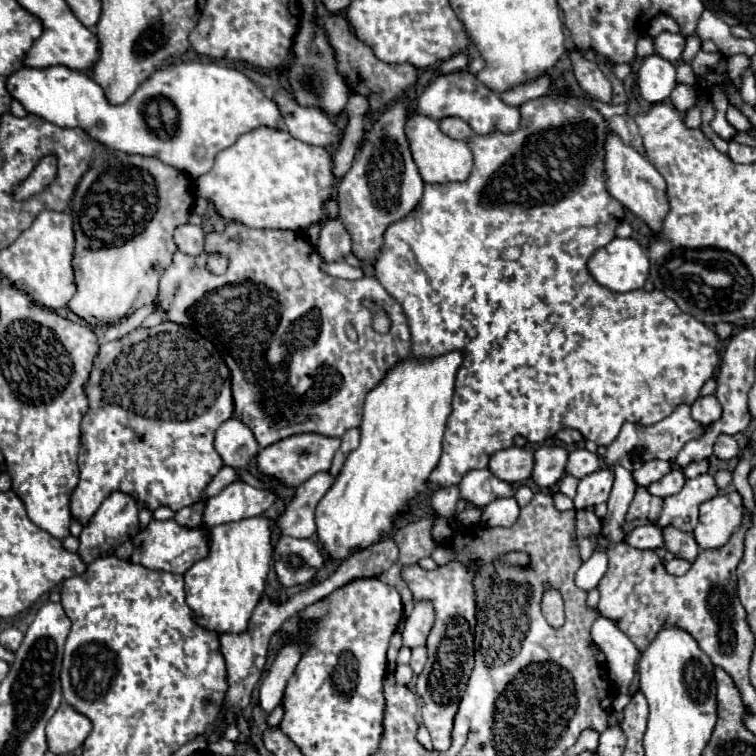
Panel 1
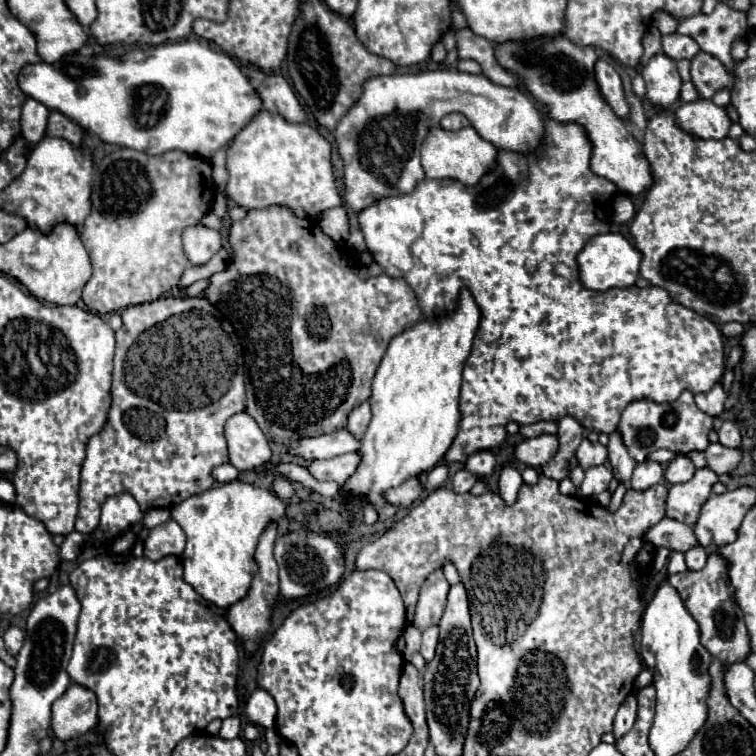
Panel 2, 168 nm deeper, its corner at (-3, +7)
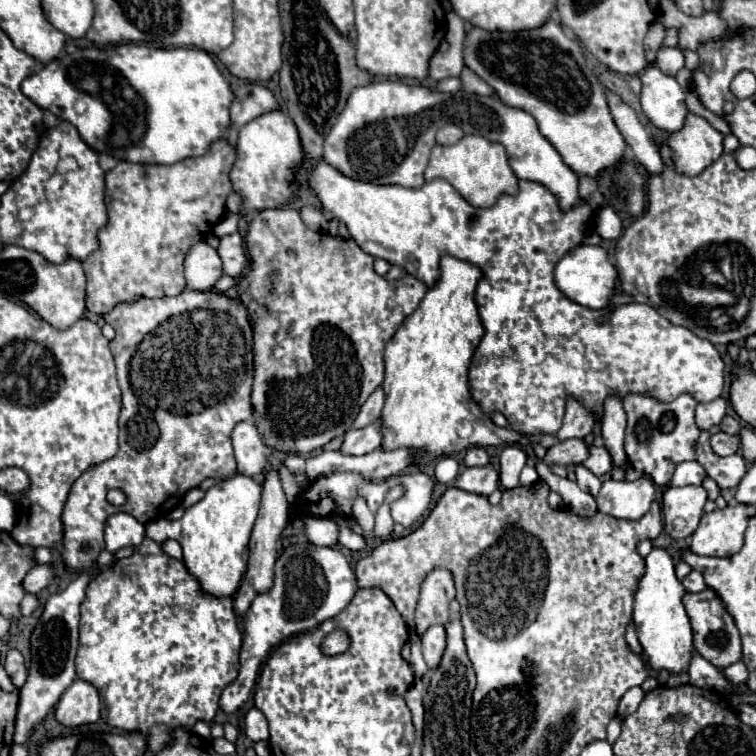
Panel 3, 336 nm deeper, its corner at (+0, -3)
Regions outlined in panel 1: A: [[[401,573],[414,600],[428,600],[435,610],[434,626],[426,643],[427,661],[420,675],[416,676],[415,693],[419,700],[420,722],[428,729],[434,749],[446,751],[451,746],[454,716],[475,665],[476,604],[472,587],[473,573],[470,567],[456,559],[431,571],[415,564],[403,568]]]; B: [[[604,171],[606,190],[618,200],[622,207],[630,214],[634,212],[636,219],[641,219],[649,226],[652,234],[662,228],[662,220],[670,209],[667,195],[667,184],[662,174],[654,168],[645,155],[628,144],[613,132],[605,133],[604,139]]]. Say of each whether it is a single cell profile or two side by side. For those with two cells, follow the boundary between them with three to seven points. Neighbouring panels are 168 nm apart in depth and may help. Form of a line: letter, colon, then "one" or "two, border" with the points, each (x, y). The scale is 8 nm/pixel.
A: one
B: one

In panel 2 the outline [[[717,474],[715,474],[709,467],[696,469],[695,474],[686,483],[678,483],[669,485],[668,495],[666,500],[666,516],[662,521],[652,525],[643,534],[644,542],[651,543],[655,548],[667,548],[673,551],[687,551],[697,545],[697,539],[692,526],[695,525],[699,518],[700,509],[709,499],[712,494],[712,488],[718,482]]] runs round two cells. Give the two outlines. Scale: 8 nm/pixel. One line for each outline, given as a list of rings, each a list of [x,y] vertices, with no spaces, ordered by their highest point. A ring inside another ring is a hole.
[[[703,467],[696,469],[693,477],[686,483],[669,485],[666,516],[694,526],[701,507],[712,494],[713,485],[718,482],[717,477],[709,467]]]
[[[667,516],[649,527],[642,538],[644,542],[651,543],[655,548],[664,547],[672,552],[684,552],[698,544],[692,526]]]

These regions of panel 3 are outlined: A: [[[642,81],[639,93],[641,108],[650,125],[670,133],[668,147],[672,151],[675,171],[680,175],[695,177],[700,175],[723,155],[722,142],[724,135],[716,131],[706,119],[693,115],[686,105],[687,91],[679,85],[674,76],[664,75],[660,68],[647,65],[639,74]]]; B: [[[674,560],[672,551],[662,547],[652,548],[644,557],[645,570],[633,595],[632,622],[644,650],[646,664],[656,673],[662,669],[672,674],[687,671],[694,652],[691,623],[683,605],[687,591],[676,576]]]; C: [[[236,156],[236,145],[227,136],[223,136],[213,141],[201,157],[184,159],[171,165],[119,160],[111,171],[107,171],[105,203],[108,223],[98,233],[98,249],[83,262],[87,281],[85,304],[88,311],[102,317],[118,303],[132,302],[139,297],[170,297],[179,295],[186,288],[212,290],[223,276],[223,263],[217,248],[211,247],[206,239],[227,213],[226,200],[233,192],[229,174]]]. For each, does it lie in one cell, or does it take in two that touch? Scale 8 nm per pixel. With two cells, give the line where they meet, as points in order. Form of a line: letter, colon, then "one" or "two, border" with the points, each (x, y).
A: two, border (688, 111), (683, 125), (670, 134)
B: one
C: two, border (205, 239), (200, 240), (184, 258), (183, 268), (187, 287)

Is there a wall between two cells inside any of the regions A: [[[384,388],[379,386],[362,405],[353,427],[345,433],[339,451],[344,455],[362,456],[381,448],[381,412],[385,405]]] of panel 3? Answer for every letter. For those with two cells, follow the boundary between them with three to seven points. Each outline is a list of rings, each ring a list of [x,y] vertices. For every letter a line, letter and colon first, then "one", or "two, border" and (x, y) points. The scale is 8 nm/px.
A: two, border (380, 418), (376, 418), (366, 426), (353, 427)

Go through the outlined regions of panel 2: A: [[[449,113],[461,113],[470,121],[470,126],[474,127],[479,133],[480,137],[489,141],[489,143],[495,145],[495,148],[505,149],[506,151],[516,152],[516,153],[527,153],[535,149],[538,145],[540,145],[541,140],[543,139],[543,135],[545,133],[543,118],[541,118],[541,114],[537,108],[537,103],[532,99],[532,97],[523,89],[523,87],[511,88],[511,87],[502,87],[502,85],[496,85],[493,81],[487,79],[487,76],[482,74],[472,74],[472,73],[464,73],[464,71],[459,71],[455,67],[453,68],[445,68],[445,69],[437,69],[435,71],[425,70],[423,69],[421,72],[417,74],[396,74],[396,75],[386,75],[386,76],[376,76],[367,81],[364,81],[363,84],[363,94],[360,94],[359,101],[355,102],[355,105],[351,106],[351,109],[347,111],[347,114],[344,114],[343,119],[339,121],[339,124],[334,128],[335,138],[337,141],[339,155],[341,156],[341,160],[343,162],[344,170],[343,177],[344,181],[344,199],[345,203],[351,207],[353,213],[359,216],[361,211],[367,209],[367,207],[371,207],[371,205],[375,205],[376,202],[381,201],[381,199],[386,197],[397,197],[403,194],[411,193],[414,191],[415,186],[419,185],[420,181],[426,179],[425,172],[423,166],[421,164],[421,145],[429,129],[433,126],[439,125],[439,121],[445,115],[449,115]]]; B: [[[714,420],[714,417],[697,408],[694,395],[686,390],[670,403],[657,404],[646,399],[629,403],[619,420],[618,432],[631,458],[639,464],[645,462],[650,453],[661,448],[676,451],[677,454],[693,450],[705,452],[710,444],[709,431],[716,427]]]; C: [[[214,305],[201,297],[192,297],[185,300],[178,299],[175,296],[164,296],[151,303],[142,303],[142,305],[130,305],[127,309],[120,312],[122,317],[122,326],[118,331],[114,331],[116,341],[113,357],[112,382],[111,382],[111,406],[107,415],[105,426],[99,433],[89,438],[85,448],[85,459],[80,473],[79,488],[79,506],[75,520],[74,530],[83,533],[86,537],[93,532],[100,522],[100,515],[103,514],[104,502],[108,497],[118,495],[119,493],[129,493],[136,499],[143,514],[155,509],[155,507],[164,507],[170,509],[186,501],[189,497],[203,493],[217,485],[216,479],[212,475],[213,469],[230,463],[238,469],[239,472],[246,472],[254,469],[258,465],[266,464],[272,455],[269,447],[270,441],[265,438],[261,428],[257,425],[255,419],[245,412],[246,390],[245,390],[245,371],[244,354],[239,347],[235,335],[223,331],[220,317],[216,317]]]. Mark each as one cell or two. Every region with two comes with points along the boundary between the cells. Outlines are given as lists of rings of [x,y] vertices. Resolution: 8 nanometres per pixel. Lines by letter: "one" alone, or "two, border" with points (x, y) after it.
A: one
B: one
C: two, border (244, 410), (235, 412), (223, 425), (227, 455), (230, 462)

